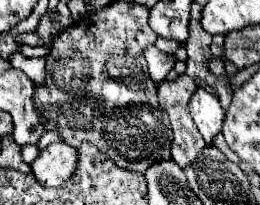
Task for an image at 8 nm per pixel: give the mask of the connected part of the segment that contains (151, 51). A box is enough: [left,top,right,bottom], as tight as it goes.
[144,46,174,84]

